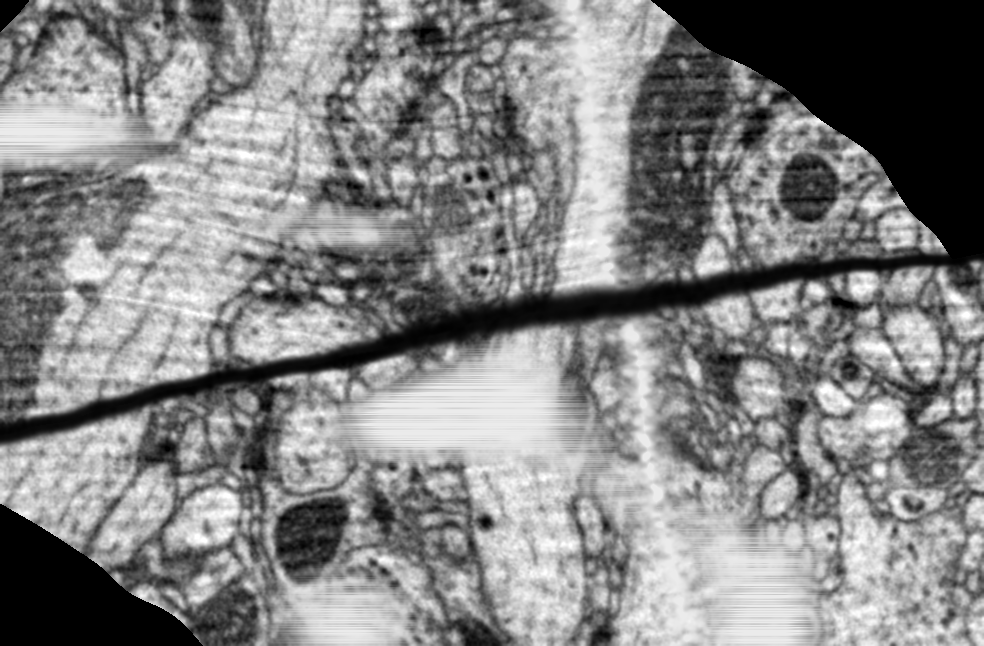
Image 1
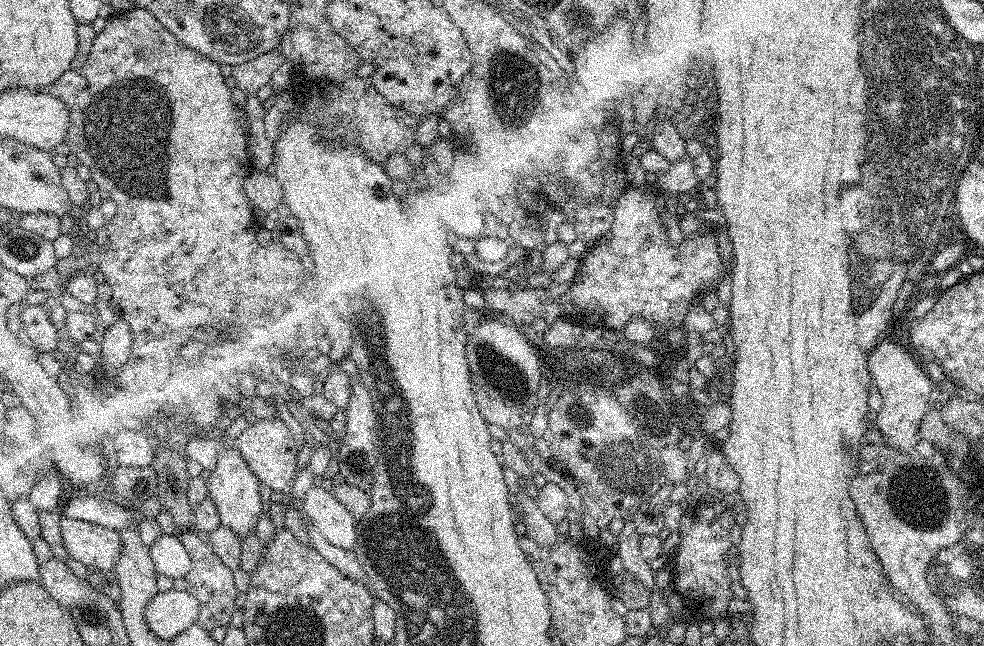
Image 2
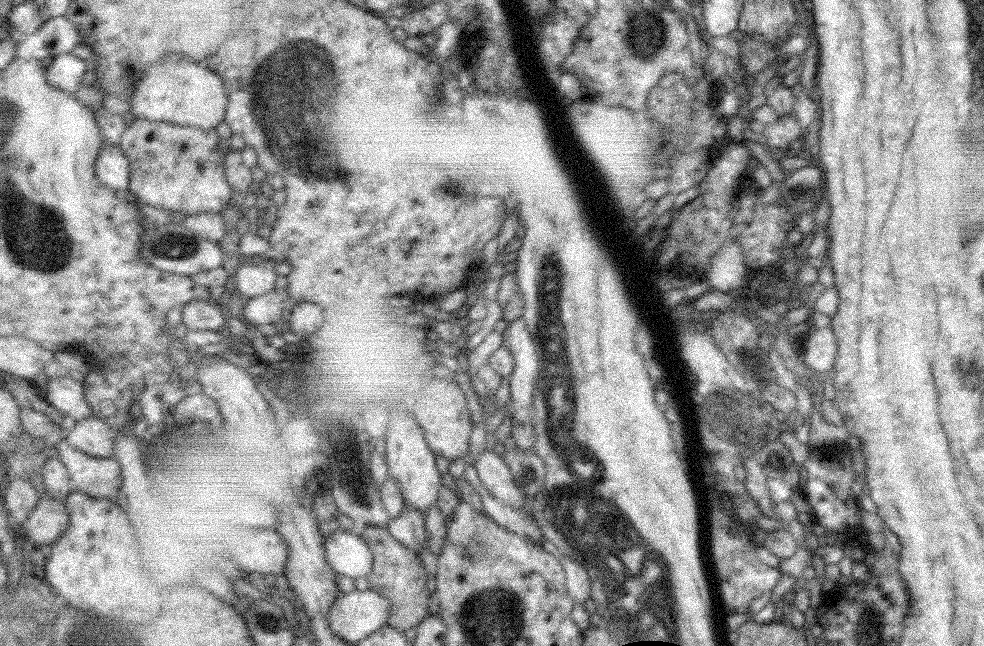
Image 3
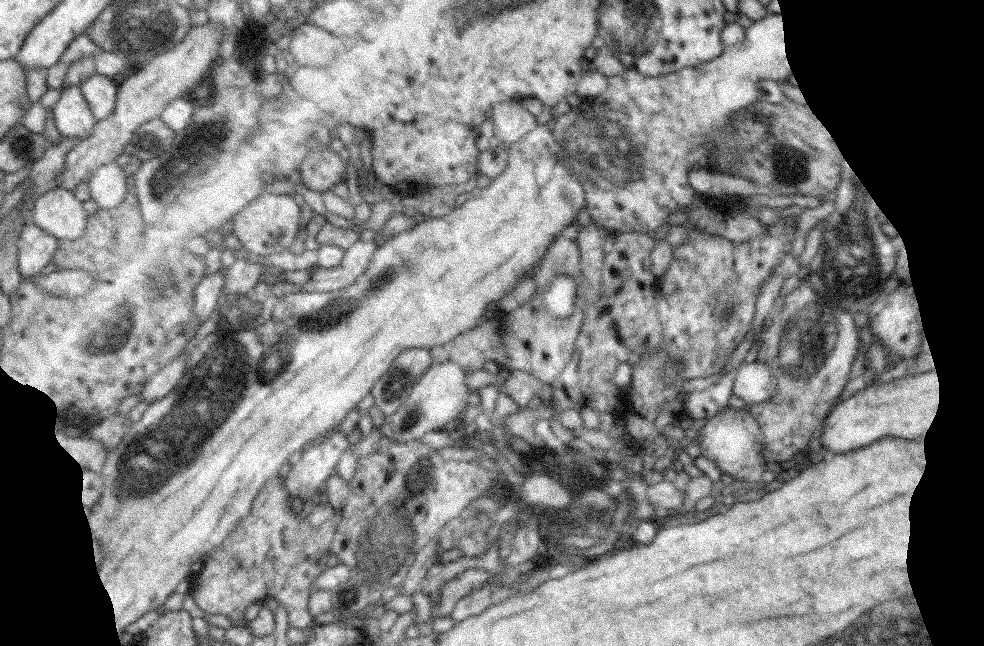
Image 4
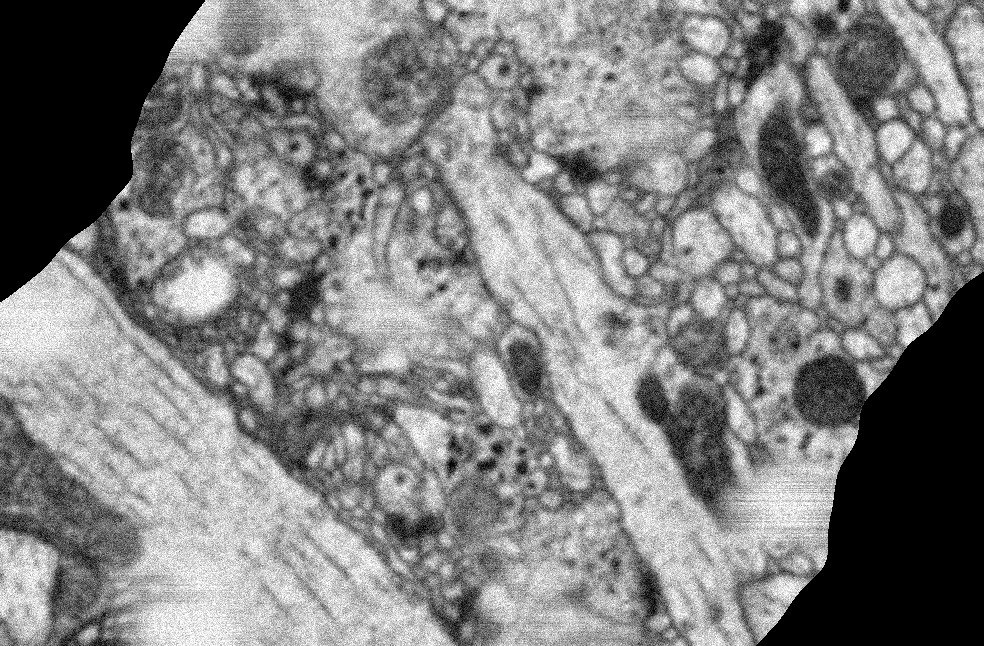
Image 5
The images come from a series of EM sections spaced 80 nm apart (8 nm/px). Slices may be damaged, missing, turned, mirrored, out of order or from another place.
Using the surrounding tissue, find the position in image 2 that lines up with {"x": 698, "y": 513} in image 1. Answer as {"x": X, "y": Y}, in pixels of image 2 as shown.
{"x": 184, "y": 295}

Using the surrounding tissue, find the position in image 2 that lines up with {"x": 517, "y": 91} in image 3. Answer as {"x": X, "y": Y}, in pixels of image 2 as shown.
{"x": 327, "y": 147}

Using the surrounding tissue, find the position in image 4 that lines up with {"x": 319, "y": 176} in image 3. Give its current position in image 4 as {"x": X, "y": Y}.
{"x": 452, "y": 21}

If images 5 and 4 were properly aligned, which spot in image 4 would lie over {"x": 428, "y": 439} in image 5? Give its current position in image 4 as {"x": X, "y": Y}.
{"x": 462, "y": 490}

